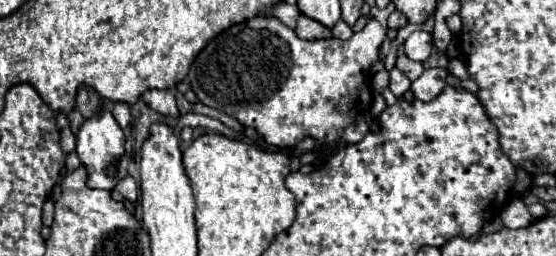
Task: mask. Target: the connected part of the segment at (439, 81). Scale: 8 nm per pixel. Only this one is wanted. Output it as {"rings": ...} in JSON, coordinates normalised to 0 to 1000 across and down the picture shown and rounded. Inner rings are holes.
{"rings":[[[764,270],[764,285],[739,324],[739,355],[754,395],[775,395],[800,348],[804,270]]]}

